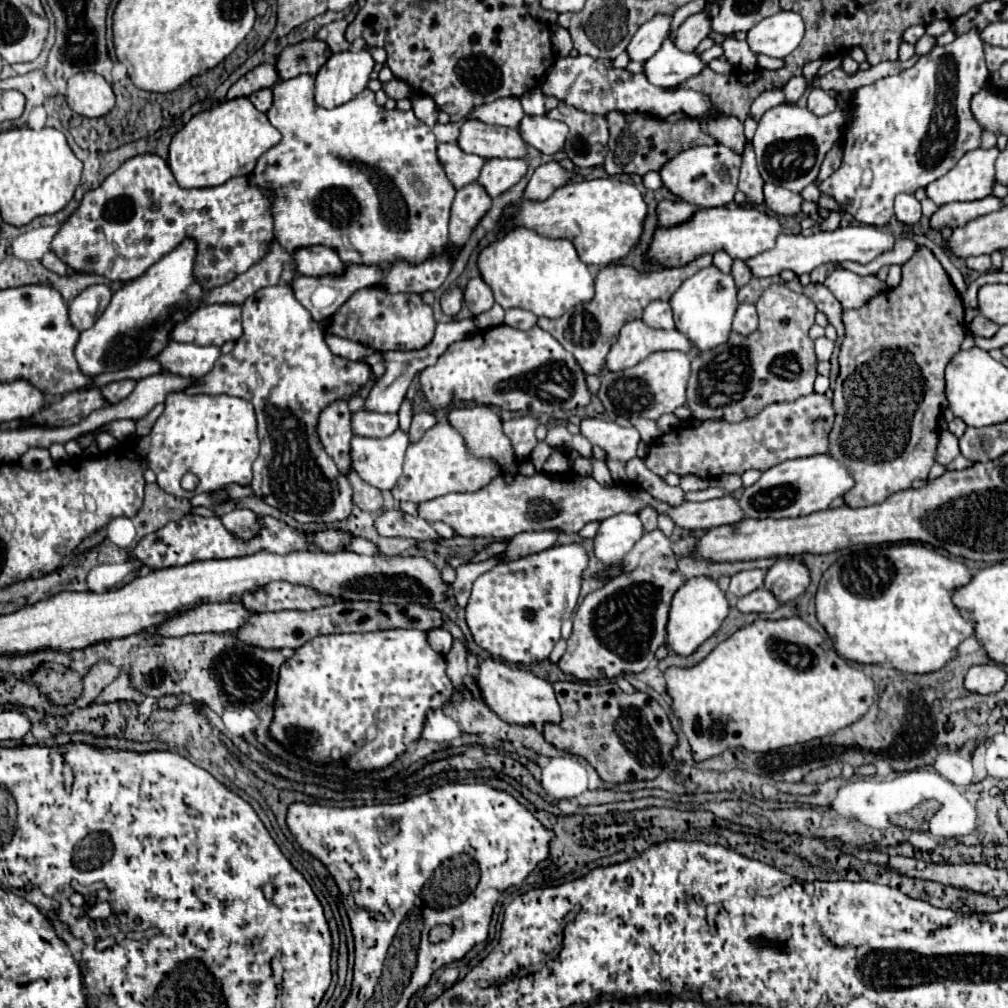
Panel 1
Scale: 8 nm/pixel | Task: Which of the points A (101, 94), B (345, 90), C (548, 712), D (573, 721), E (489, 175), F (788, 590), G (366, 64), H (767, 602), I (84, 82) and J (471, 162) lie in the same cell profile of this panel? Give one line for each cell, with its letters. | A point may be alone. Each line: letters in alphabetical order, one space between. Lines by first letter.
A I
B G
C
D
E
F
H
J

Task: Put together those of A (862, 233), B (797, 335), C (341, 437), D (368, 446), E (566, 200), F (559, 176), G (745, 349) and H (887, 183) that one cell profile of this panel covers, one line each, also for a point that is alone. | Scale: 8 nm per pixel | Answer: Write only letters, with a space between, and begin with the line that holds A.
A
B G
C
D
E
F
H

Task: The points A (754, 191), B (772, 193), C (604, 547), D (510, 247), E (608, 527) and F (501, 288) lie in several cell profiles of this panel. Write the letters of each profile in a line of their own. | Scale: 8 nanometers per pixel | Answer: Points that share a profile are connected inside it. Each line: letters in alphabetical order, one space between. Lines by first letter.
A
B
C E
D F

